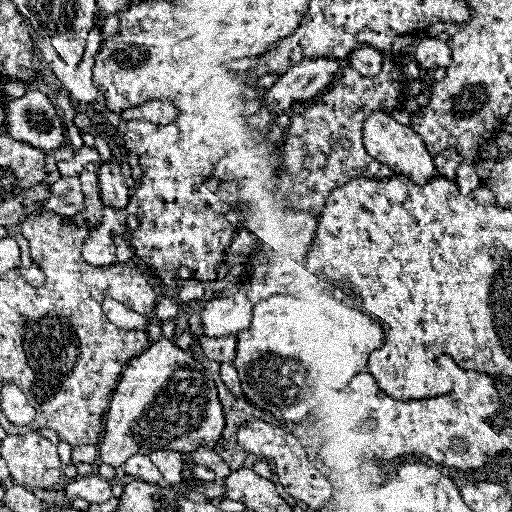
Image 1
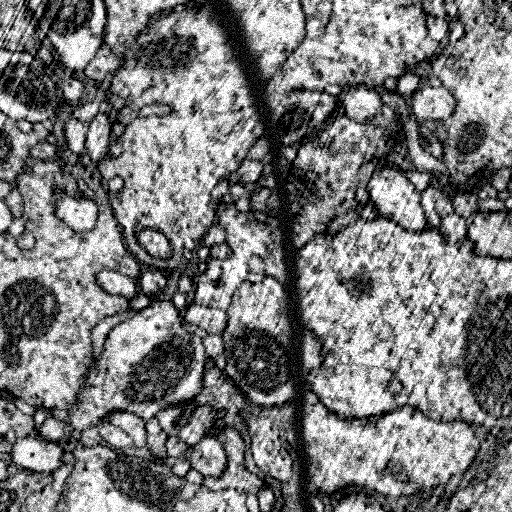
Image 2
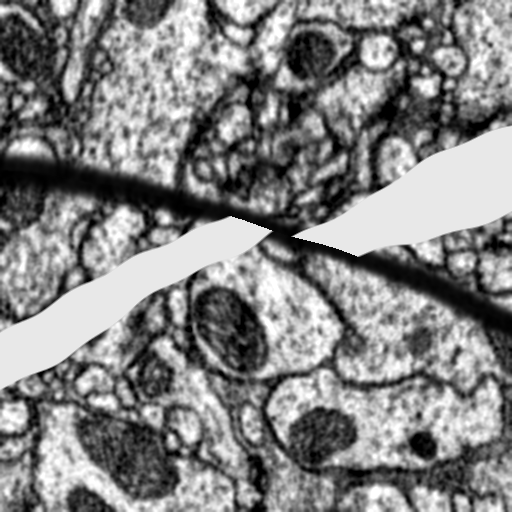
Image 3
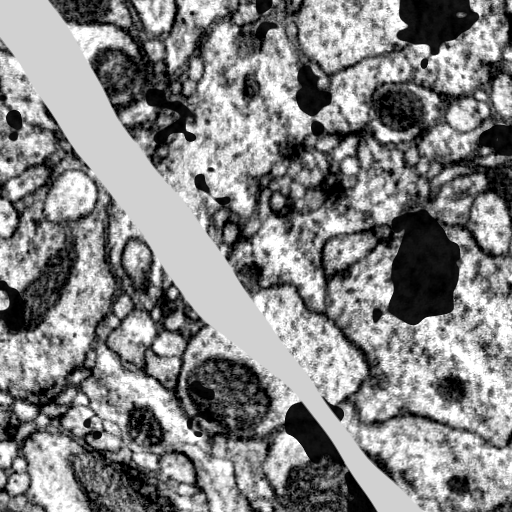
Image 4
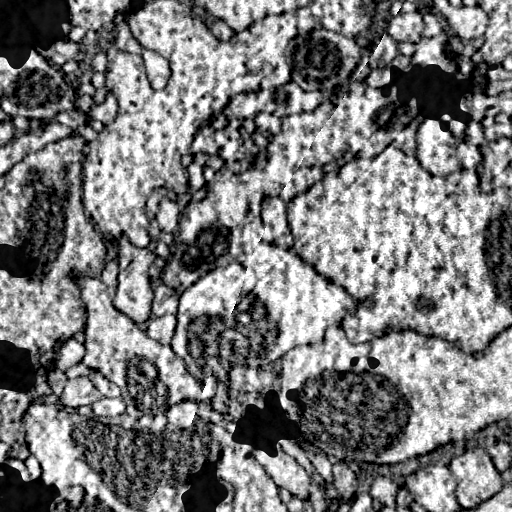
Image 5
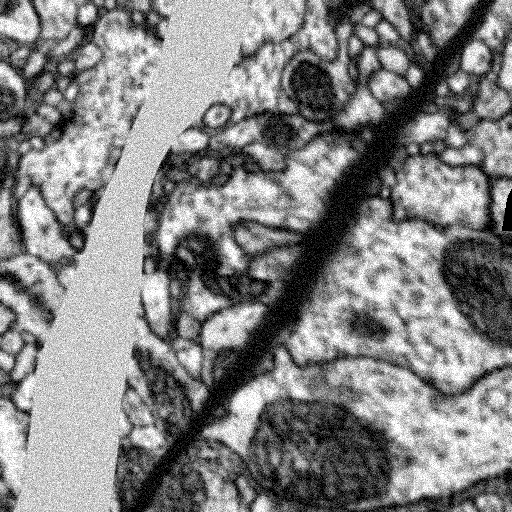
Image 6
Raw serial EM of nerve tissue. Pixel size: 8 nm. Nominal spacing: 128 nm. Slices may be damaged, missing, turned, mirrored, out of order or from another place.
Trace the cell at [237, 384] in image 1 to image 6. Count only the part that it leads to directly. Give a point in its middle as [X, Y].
[191, 359]

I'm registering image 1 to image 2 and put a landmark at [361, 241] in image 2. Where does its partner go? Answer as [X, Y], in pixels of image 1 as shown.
[376, 197]

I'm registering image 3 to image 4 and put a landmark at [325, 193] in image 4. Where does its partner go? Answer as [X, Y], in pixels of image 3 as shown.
[249, 162]

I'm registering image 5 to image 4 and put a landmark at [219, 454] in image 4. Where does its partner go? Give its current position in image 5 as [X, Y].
[242, 381]

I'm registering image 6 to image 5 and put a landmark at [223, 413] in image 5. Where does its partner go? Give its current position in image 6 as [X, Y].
[207, 452]

